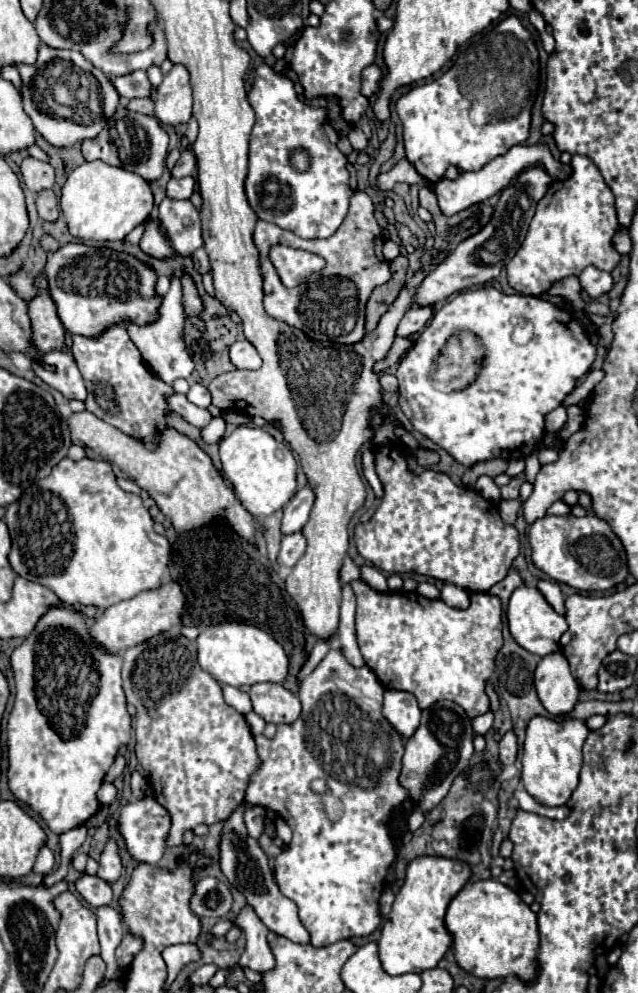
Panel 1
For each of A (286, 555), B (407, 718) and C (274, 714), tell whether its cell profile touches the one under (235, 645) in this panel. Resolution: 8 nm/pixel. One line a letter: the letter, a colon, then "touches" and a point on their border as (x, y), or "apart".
A: apart
B: apart
C: touches (266, 681)

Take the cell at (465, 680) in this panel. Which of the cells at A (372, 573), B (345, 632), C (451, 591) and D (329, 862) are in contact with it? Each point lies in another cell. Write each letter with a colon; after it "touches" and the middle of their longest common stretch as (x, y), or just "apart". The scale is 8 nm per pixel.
A: touches (373, 585)
B: touches (355, 624)
C: touches (454, 607)
D: touches (376, 675)

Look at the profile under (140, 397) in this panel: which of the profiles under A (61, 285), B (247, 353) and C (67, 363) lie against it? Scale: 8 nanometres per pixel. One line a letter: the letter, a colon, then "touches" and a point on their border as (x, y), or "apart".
A: touches (102, 333)
B: apart
C: touches (80, 374)

